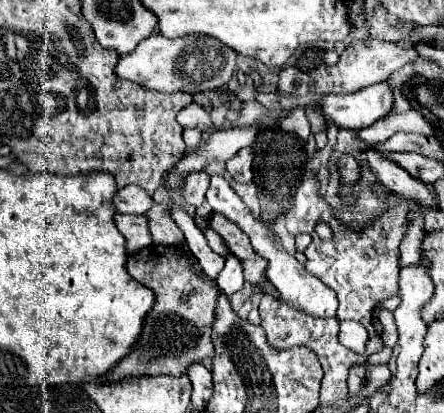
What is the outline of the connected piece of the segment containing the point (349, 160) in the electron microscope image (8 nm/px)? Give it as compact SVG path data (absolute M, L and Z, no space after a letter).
M347 156L347 158L341 158L339 160L339 170L341 170L341 176L343 176L343 182L347 186L355 184L359 180L359 162L353 158L353 156Z

